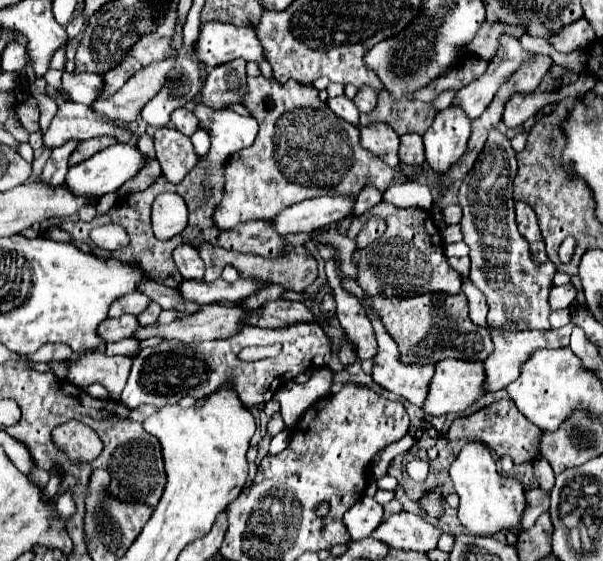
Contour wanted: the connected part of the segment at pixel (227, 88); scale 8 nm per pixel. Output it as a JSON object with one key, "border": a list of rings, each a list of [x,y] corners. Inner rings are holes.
{"border":[[[232,60],[220,64],[208,72],[208,80],[202,88],[202,102],[214,110],[240,104],[240,98],[244,98],[244,82],[246,62]]]}

